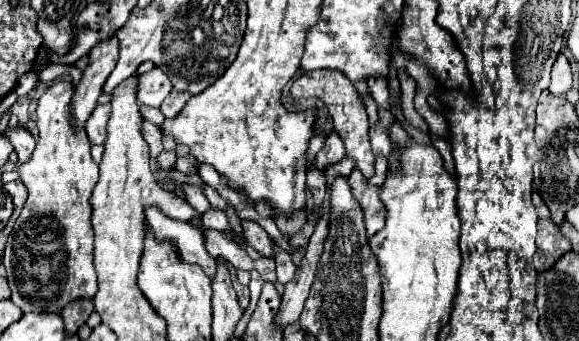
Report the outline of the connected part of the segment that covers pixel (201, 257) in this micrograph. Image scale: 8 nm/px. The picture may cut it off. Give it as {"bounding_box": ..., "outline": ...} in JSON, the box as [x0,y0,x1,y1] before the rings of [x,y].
{"bounding_box":[144,207,216,277],"outline":[[[146,207],[144,215],[146,215],[146,223],[148,223],[150,231],[154,233],[156,241],[170,241],[176,247],[180,261],[196,263],[204,269],[204,273],[208,277],[214,277],[216,259],[208,255],[208,251],[204,247],[202,231],[198,231],[190,223],[170,219],[158,207]]]}

